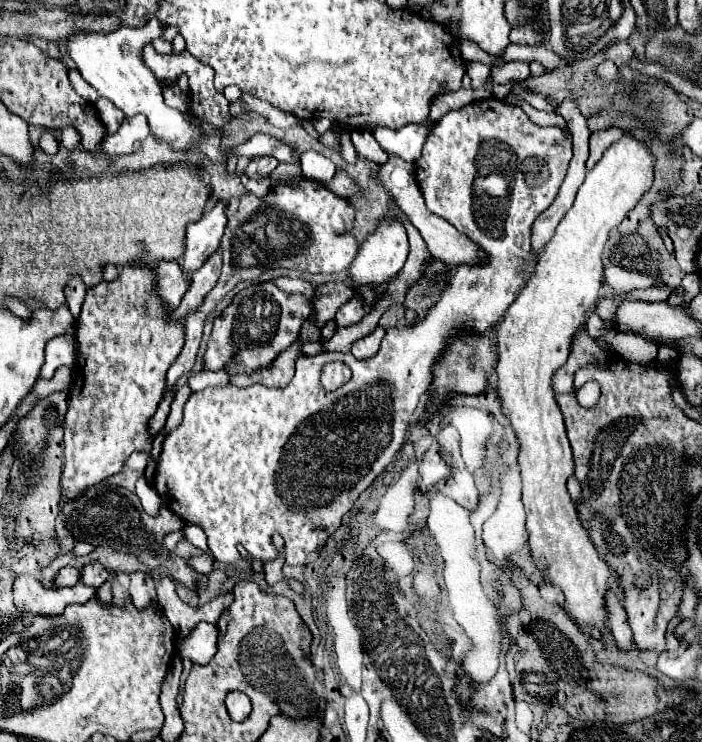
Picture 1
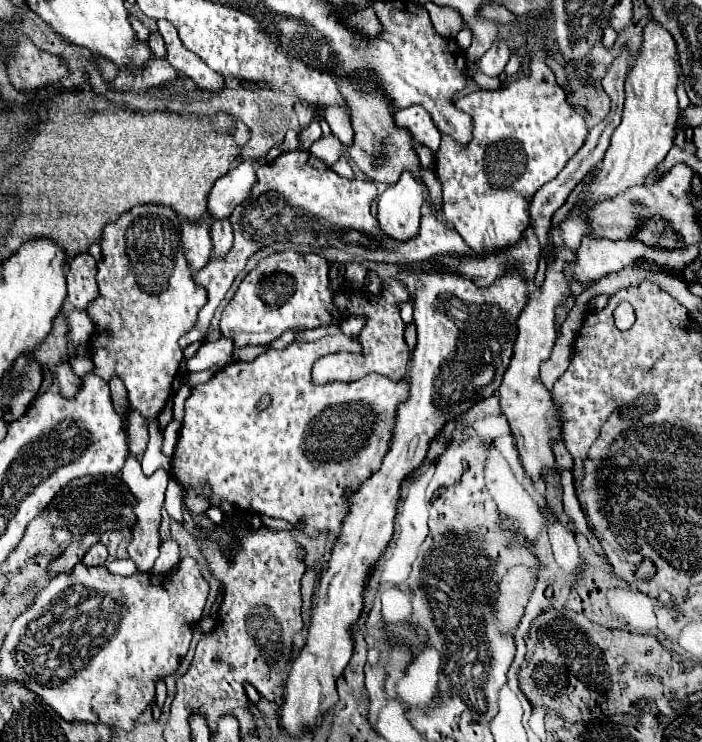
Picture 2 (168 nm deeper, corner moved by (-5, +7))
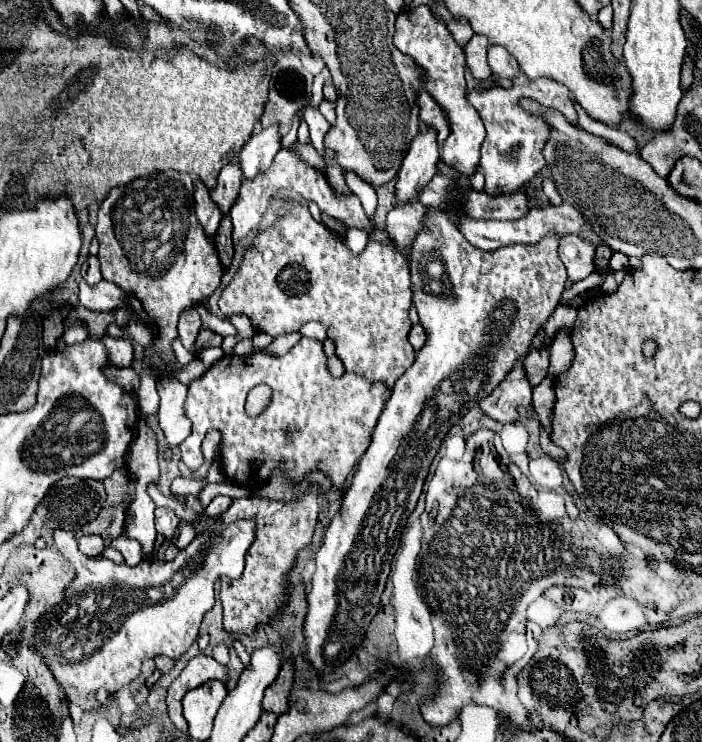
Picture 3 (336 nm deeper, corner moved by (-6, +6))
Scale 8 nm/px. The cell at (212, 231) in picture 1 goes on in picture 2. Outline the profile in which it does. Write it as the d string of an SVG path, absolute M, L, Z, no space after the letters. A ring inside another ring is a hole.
M240 160L232 170L218 178L208 198L208 214L218 214L220 218L230 216L232 210L250 196L258 182L256 166L258 160Z

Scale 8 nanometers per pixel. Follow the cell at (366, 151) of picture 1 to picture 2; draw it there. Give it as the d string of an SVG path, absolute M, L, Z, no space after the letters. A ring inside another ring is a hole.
M414 145L414 151L420 160L422 168L434 169L436 167L435 154L428 147L423 145Z

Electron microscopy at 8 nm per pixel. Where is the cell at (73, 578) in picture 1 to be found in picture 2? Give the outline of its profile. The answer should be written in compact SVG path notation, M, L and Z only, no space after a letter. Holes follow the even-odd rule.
M86 534L86 536L82 536L80 540L70 542L68 548L62 552L62 556L60 556L58 560L54 560L54 564L52 564L52 568L50 568L50 570L52 570L52 576L54 576L54 574L60 574L60 570L70 570L70 566L74 566L76 562L80 562L82 556L84 556L84 552L86 552L94 542L98 542L98 536L96 536L96 534Z

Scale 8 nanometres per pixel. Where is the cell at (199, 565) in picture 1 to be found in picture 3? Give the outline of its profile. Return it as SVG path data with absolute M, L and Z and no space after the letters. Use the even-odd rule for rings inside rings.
M249 519L237 521L223 531L193 539L173 561L151 565L143 559L135 567L129 567L125 563L117 565L105 557L85 557L79 551L73 533L55 531L53 539L55 547L75 567L75 579L67 587L63 603L51 607L51 611L47 611L47 615L43 615L39 623L35 623L37 645L43 655L43 663L47 663L47 667L51 669L67 701L79 705L83 711L89 713L101 707L97 699L97 693L101 689L109 695L115 695L119 689L139 679L145 661L151 661L157 655L165 655L175 661L185 655L185 651L199 635L199 623L203 615L215 603L213 583L223 574L232 579L241 577L245 567L245 553L255 539L255 523Z

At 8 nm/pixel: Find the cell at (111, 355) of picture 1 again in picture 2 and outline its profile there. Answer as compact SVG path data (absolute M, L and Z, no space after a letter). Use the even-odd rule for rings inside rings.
M138 204L126 214L120 214L118 220L104 226L102 232L102 260L98 262L98 288L100 298L96 298L88 306L88 314L96 326L92 336L92 360L94 374L110 380L118 374L128 390L130 410L138 410L148 420L154 420L172 388L172 380L182 362L182 348L178 346L178 338L194 326L198 310L206 304L208 294L206 288L194 282L188 260L184 258L182 248L182 228L178 214L162 204Z

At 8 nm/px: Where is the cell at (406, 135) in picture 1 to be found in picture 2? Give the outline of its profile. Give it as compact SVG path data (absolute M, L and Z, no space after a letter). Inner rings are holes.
M410 106L396 112L396 124L408 128L416 142L428 146L430 150L438 150L440 146L440 130L434 126L434 120L422 106Z

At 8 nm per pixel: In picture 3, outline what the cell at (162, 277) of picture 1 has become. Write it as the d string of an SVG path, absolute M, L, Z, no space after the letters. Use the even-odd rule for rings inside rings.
M195 183L195 215L199 219L199 225L203 227L205 235L207 237L213 237L219 229L219 221L221 221L221 215L219 215L219 209L217 205L211 201L209 197L209 191L203 187L203 183Z

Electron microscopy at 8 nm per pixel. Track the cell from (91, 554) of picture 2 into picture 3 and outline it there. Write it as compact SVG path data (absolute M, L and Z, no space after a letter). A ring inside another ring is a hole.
M87 535L79 539L79 551L87 557L97 557L105 549L105 541L99 535Z

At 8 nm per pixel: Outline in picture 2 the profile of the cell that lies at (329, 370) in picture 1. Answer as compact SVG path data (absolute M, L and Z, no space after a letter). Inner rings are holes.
M296 250L276 252L258 262L240 282L236 294L222 312L220 330L224 336L232 338L236 346L260 344L278 338L288 330L318 328L330 326L330 322L340 322L352 316L364 316L366 324L358 334L362 346L360 354L338 352L320 358L313 366L312 380L317 384L326 384L330 380L352 382L366 374L382 374L394 382L406 376L410 350L406 350L404 328L406 324L400 318L400 304L410 300L410 292L402 280L392 278L390 284L384 284L378 294L366 290L354 290L348 284L340 284L332 290L330 286L330 264L318 254L300 254Z

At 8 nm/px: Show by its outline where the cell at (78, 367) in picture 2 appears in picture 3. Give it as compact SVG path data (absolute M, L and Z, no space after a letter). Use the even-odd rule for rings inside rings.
M103 367L103 373L107 375L107 379L115 379L115 383L121 383L121 387L129 393L135 393L139 389L139 377L131 367L125 367L125 369Z

